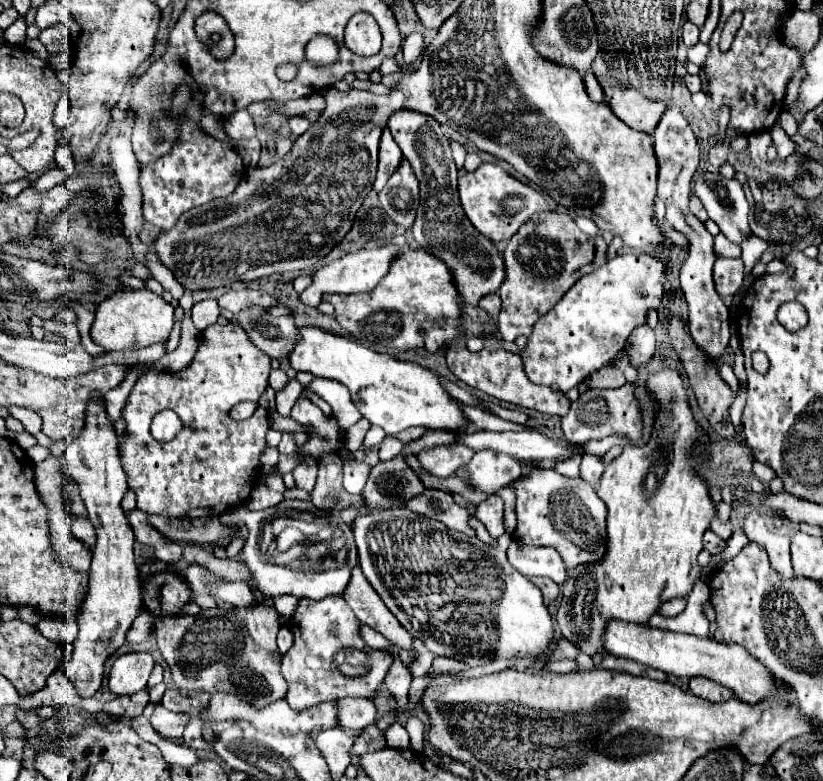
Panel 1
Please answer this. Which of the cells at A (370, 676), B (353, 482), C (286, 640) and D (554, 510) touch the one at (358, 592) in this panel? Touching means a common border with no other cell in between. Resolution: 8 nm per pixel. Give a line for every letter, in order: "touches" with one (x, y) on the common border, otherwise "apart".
A: touches (351, 609)
B: apart
C: apart
D: apart

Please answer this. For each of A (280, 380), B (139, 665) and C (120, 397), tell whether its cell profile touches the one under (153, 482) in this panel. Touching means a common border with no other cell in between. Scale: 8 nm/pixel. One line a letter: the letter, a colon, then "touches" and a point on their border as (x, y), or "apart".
A: touches (267, 377)
B: apart
C: touches (128, 396)

